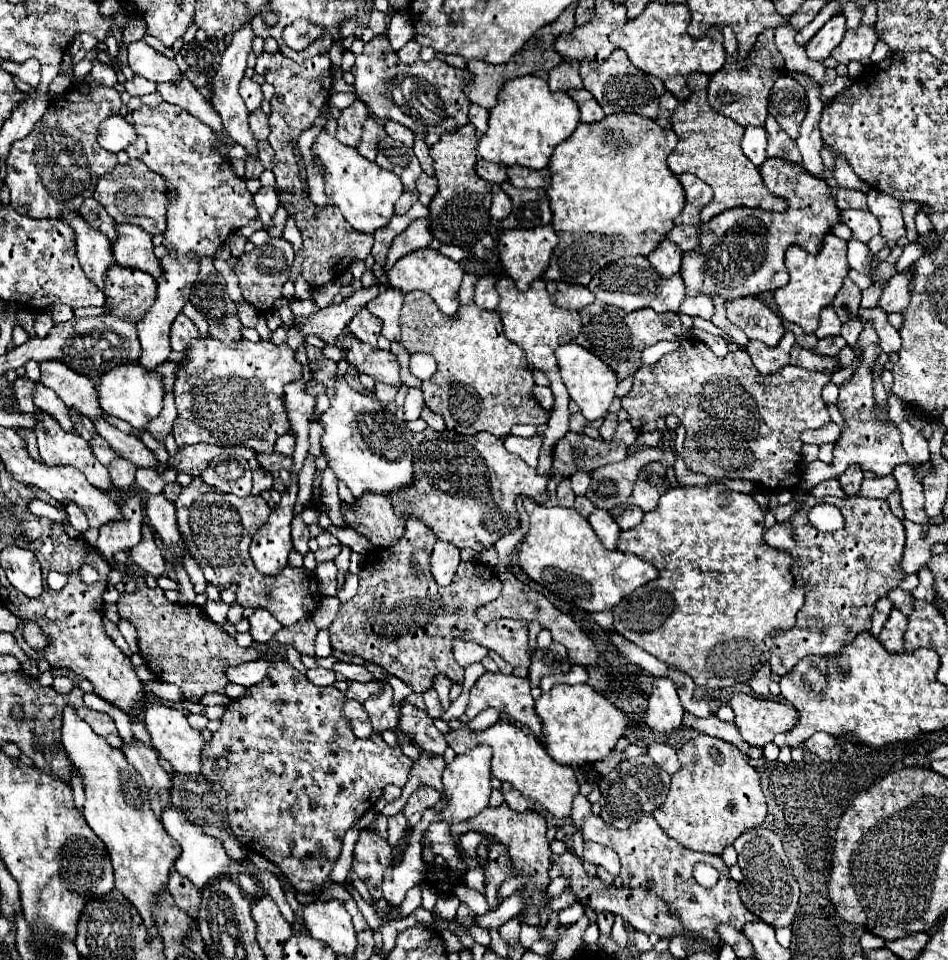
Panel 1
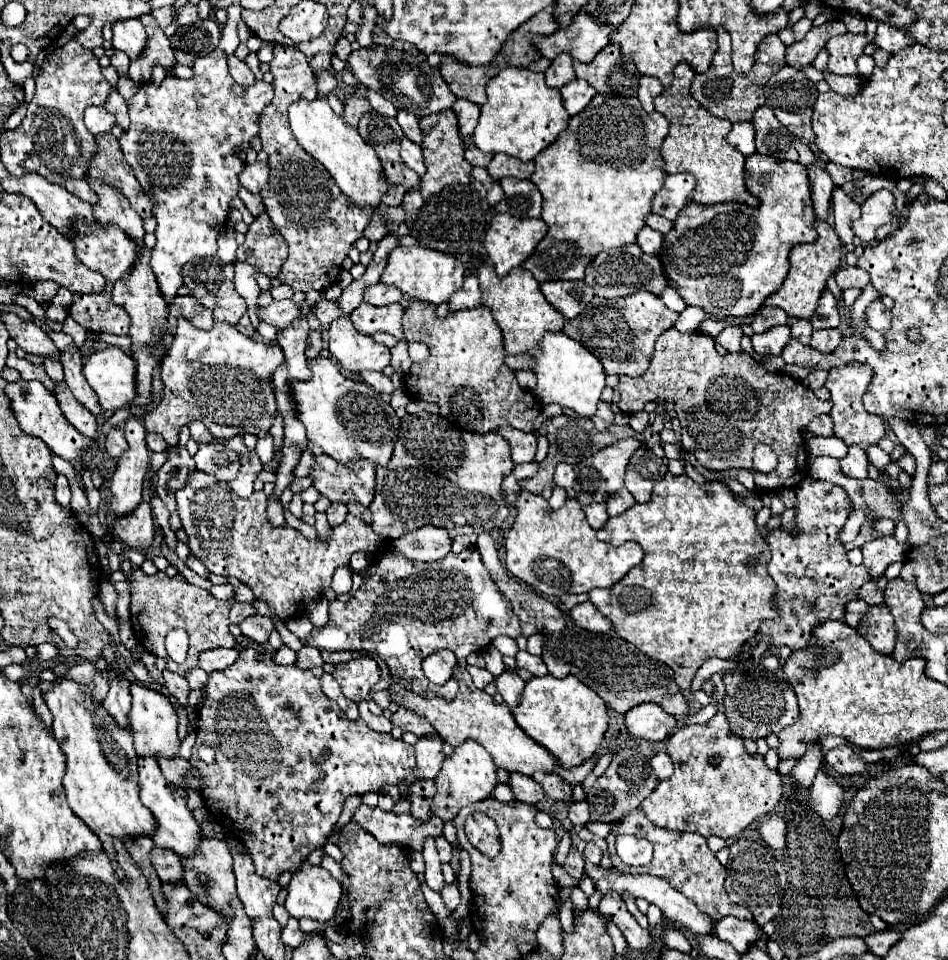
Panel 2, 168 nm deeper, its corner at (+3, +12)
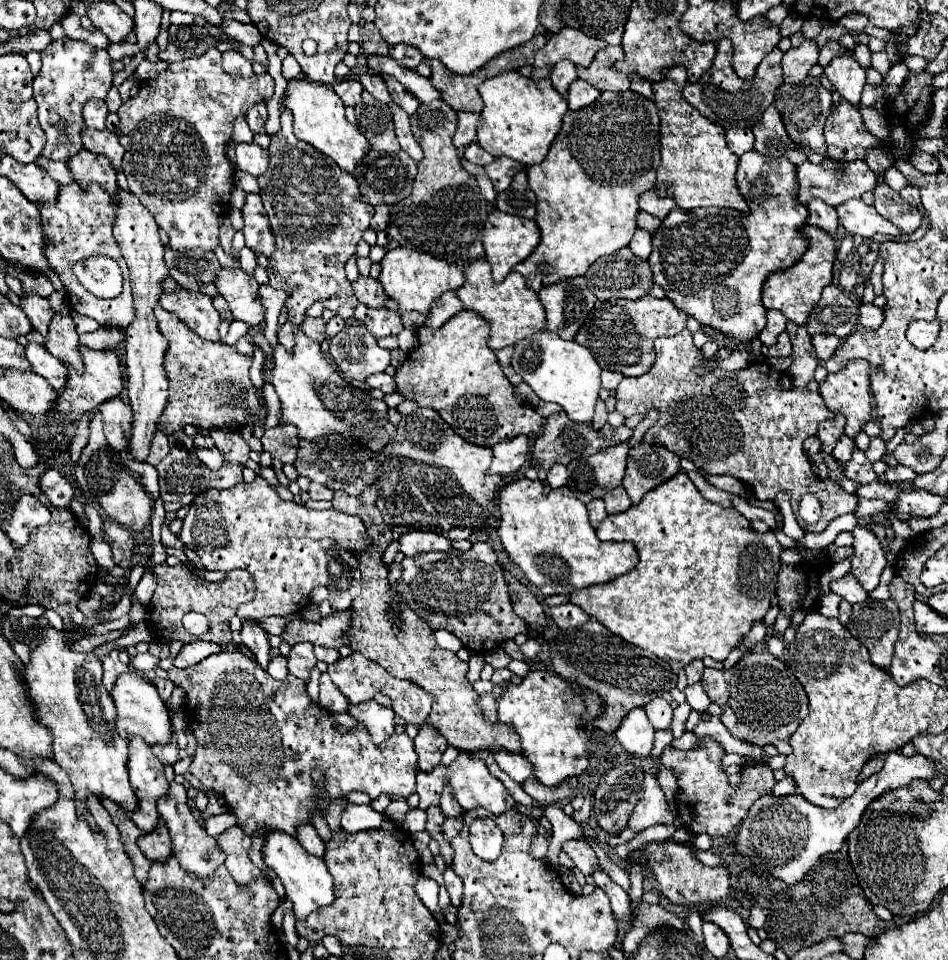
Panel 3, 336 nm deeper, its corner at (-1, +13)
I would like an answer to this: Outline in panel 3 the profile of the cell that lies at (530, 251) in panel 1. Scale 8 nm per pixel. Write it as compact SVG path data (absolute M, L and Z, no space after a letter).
M502 211L490 213L488 223L484 225L482 243L484 243L484 251L486 251L486 261L492 265L494 281L496 283L504 281L504 277L514 269L514 265L524 261L538 247L538 241L540 241L540 229L534 221L518 217L518 215L508 215Z

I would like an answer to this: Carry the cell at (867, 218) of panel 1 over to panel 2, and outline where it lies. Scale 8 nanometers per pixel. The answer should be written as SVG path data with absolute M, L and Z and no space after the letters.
M834 188L832 206L834 206L834 222L836 222L834 230L844 244L850 244L854 239L852 222L856 218L860 218L860 204L856 204L852 198L848 198L842 188Z

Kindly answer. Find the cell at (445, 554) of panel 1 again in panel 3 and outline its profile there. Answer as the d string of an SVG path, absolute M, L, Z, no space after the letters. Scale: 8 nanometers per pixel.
M410 531L400 535L400 551L406 557L416 557L420 553L430 553L430 551L450 551L452 543L438 535L438 533L430 533L430 531Z

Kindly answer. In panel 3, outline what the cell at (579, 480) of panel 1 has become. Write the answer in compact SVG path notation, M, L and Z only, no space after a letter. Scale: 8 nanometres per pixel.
M552 465L552 469L548 471L548 477L546 477L548 485L550 487L564 487L568 483L568 471L566 471L566 465Z

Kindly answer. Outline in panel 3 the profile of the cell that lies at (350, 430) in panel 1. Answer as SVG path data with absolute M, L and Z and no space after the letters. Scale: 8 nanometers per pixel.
M296 331L296 345L292 353L288 353L282 345L272 351L262 333L258 333L252 343L260 345L266 357L274 357L274 369L266 375L266 379L274 385L282 403L280 423L296 425L306 441L316 441L328 433L340 433L364 443L364 447L374 453L392 443L396 425L388 419L388 405L382 399L374 399L370 391L362 391L344 381L334 365L328 363L316 341L308 339L302 331Z

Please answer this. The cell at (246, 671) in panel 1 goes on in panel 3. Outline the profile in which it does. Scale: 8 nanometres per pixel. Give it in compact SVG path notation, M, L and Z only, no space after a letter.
M196 639L196 641L192 641L192 643L188 643L188 645L182 647L182 651L178 653L178 657L174 659L174 667L180 667L180 669L192 667L194 663L200 663L202 659L206 659L208 655L214 655L214 653L220 653L220 651L222 651L220 645Z

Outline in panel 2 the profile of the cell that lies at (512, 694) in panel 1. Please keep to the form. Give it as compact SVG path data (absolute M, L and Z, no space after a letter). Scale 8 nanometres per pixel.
M466 666L466 670L470 672L472 682L474 682L474 686L476 686L476 688L484 688L488 682L492 682L492 680L494 680L486 668L474 668L474 666Z

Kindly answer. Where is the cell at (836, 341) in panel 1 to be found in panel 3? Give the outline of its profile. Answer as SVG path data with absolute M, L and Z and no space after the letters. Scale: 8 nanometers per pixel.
M818 333L818 335L812 335L812 345L814 345L814 353L820 359L830 359L836 353L836 349L840 347L840 339L832 337L828 333Z

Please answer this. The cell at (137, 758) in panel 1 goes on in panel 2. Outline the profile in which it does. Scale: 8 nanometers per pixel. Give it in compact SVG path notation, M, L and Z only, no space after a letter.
M122 672L120 676L116 676L112 682L110 682L110 690L106 694L106 698L102 700L102 706L112 714L112 718L116 718L116 722L120 726L124 726L128 730L128 720L126 720L126 714L128 714L128 706L130 706L130 694L128 694L128 686L130 686L130 680L126 678L126 674Z

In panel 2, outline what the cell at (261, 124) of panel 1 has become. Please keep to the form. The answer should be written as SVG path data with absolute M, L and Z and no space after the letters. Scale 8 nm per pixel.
M232 4L228 8L228 22L222 28L220 44L214 52L208 56L194 60L194 76L184 80L178 76L168 74L160 86L154 86L152 82L142 82L138 92L128 100L128 114L130 114L130 126L120 136L120 150L124 154L124 160L130 164L132 174L140 182L142 190L148 190L148 196L152 200L152 216L156 218L156 246L152 248L152 260L150 266L156 274L156 280L160 284L162 296L166 302L172 302L176 296L176 290L182 286L180 270L186 262L190 262L194 256L214 256L218 246L216 238L222 230L222 226L228 220L230 204L238 194L240 182L238 172L244 168L244 162L234 156L234 148L242 146L248 148L250 138L258 134L258 114L270 104L274 98L272 84L264 80L256 80L252 86L240 86L234 82L234 78L228 72L226 60L234 50L238 48L238 32L236 26L240 22L242 6Z

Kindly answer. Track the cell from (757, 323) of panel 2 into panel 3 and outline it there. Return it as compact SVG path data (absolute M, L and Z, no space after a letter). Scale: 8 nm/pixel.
M768 311L768 323L766 327L762 329L760 333L760 341L764 345L774 345L776 343L776 337L786 331L786 317L780 313L780 311Z

